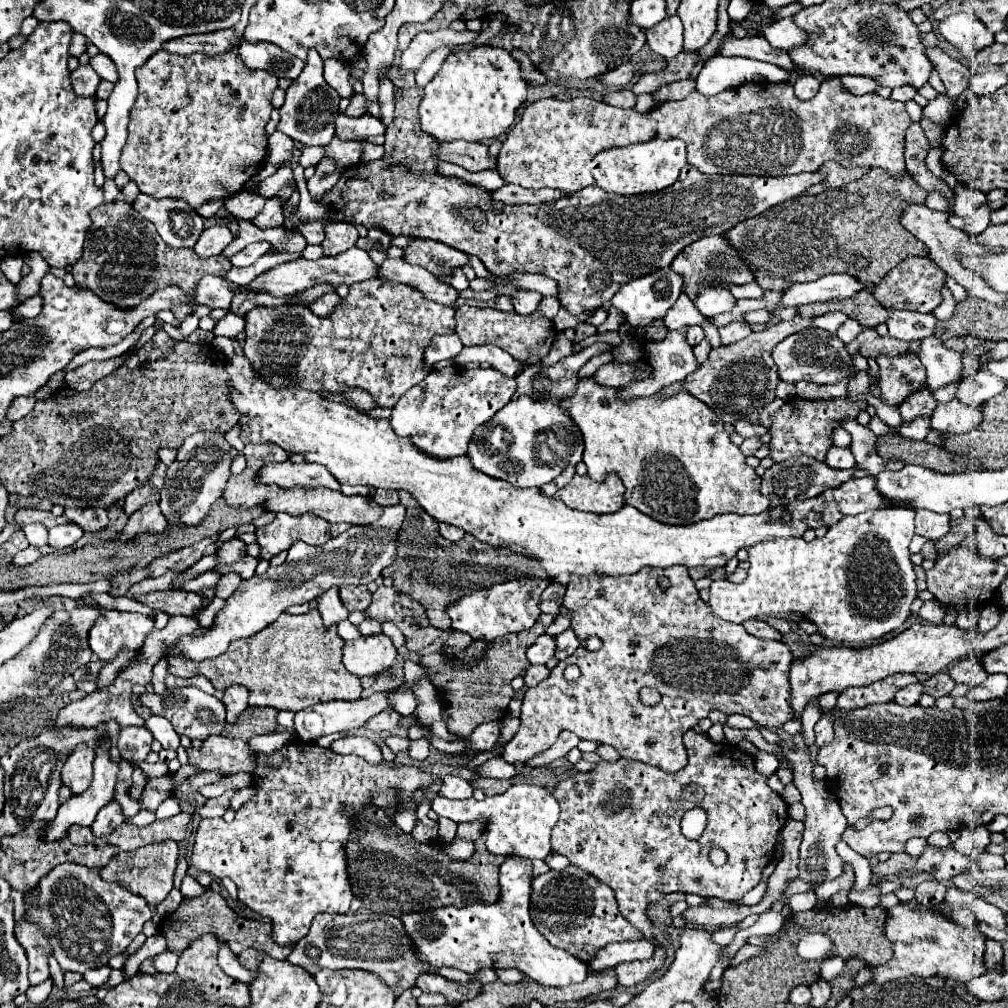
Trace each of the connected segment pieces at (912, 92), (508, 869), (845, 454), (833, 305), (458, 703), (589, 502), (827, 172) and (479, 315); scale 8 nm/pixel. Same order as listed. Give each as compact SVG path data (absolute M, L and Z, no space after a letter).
M897 87L897 89L893 89L893 93L891 93L891 99L897 99L897 101L909 101L909 99L913 99L917 95L917 89L913 89L913 87Z
M506 857L500 869L500 899L493 905L471 905L465 909L441 907L433 911L417 911L403 915L401 921L413 939L419 957L433 967L455 967L465 973L475 973L483 967L505 969L515 967L525 971L541 985L565 987L581 983L587 975L587 965L563 949L553 947L531 921L531 859Z
M833 445L827 451L825 463L833 469L851 469L855 465L855 459L853 459L853 453L849 451L849 447L835 447Z
M867 289L853 295L853 299L833 299L831 303L813 303L799 307L799 313L807 317L825 315L829 311L843 311L851 319L857 319L863 327L875 327L879 323L885 323L889 315L889 309L881 307L881 303L877 303L873 293Z
M541 613L537 623L529 629L529 631L519 631L517 635L505 635L497 641L491 643L485 659L475 665L475 667L467 667L467 669L449 669L447 665L443 665L443 651L447 649L447 653L455 653L457 649L463 649L471 643L471 637L465 635L465 633L459 633L459 631L453 631L445 641L443 641L443 647L439 651L431 651L431 653L425 653L419 661L419 665L423 667L429 667L429 669L439 669L441 675L435 675L433 677L433 685L439 693L443 693L443 699L451 705L451 717L447 721L447 729L459 737L467 737L479 723L485 723L485 721L493 721L493 719L503 719L507 715L507 705L513 697L513 693L509 693L511 689L511 679L521 675L527 667L529 667L529 661L525 659L525 653L527 649L535 643L535 639L539 635L545 633L545 629L553 623L553 615L545 615Z
M613 473L601 483L589 479L589 475L575 475L569 485L555 493L555 497L579 511L615 513L621 509L621 505L625 505L623 493L625 487Z
M825 163L821 169L819 169L819 175L825 175L825 179L821 181L821 185L813 185L805 195L817 195L821 193L823 189L833 189L833 187L841 187L841 185L847 185L859 177L863 177L867 173L867 169L843 169L839 167L837 163Z
M459 307L455 311L455 321L457 321L457 335L461 337L463 345L485 345L493 343L499 345L503 351L507 351L513 359L529 359L529 357L539 357L543 359L553 341L555 341L555 327L553 321L549 321L545 315L539 311L531 315L517 315L515 311L497 311L497 309L479 309L479 307Z

